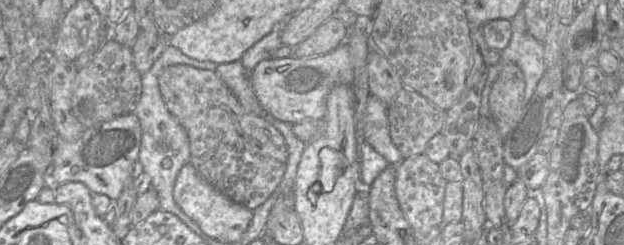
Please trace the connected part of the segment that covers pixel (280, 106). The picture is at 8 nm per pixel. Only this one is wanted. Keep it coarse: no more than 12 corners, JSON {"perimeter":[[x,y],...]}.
{"perimeter":[[346,44],[250,72],[260,105],[291,125],[323,119],[352,86]]}

